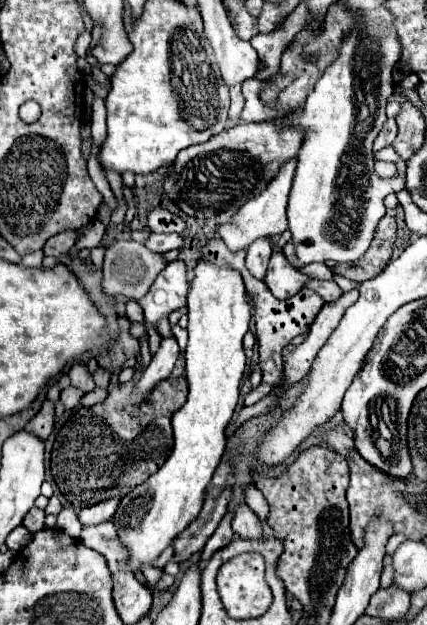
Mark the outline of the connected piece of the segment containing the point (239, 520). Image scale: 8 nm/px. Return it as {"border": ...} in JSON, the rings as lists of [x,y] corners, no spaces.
{"border":[[[240,503],[240,505],[234,509],[232,529],[234,529],[240,537],[250,537],[250,539],[258,539],[258,537],[262,535],[260,521],[258,521],[256,513],[254,513],[246,503]]]}

